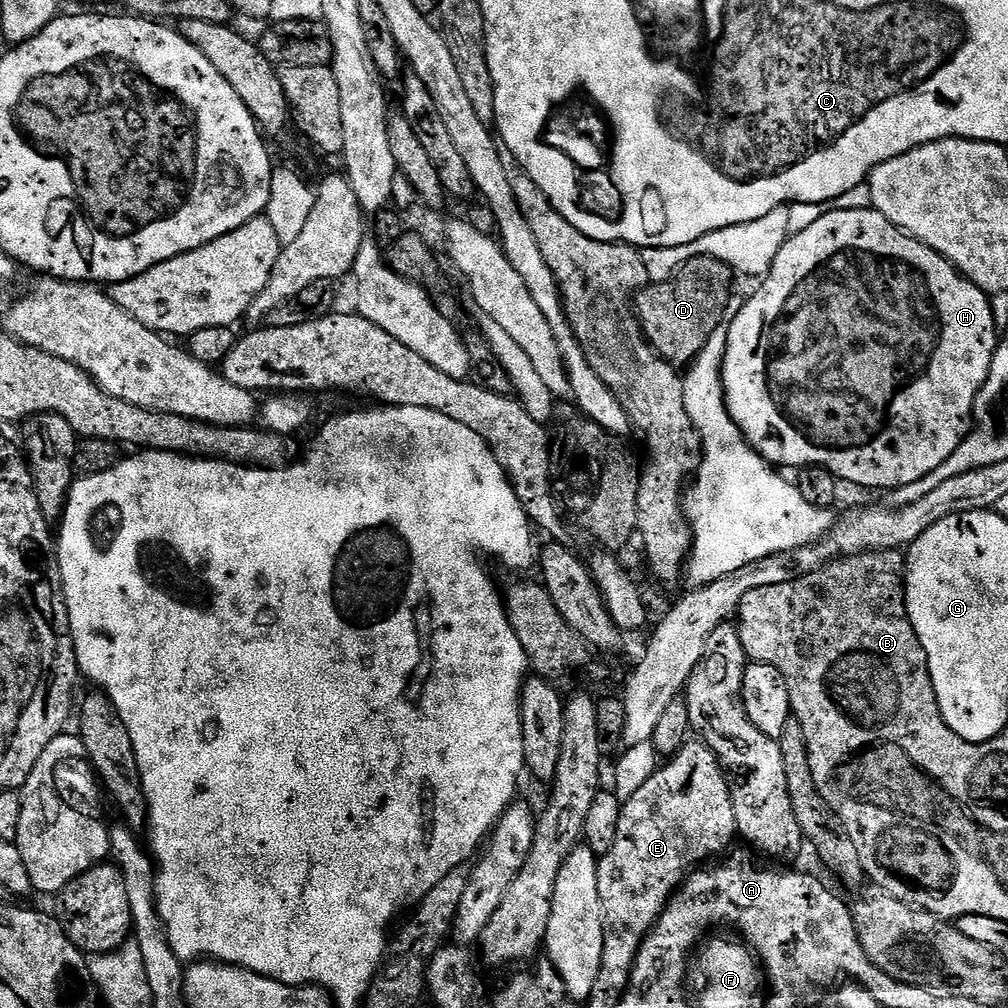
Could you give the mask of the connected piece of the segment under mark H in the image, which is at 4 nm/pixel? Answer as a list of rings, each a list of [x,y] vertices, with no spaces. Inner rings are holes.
[[[873,207],[834,210],[801,233],[789,235],[761,284],[764,285],[752,297],[744,300],[742,310],[738,310],[728,328],[722,370],[724,401],[730,418],[760,457],[781,469],[799,470],[819,466],[829,468],[840,482],[849,480],[860,488],[895,490],[910,486],[910,482],[918,482],[918,478],[926,478],[926,474],[938,470],[938,466],[942,466],[942,462],[946,462],[946,458],[958,450],[973,423],[976,396],[990,374],[990,362],[998,343],[998,329],[994,326],[989,293],[961,276],[942,254],[921,240],[915,240],[901,228],[895,228]]]

